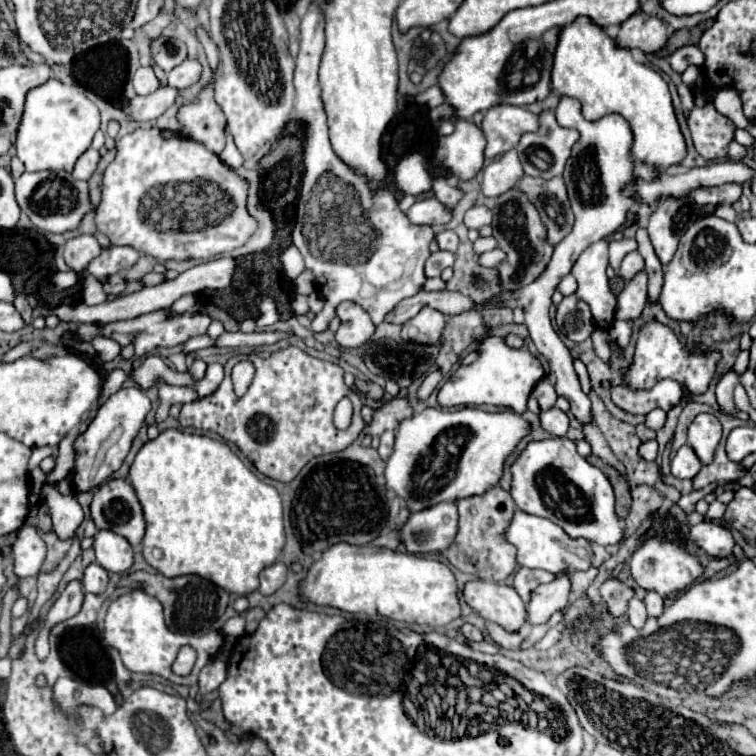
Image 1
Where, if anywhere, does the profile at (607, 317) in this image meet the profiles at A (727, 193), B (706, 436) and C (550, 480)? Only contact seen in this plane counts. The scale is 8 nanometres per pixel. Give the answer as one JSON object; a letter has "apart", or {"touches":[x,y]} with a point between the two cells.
{"A":"apart","B":"apart","C":"apart"}

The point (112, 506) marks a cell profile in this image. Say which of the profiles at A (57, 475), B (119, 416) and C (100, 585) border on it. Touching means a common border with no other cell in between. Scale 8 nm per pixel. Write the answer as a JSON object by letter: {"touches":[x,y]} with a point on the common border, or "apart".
{"A":"apart","B":{"touches":[102,484]},"C":"apart"}

